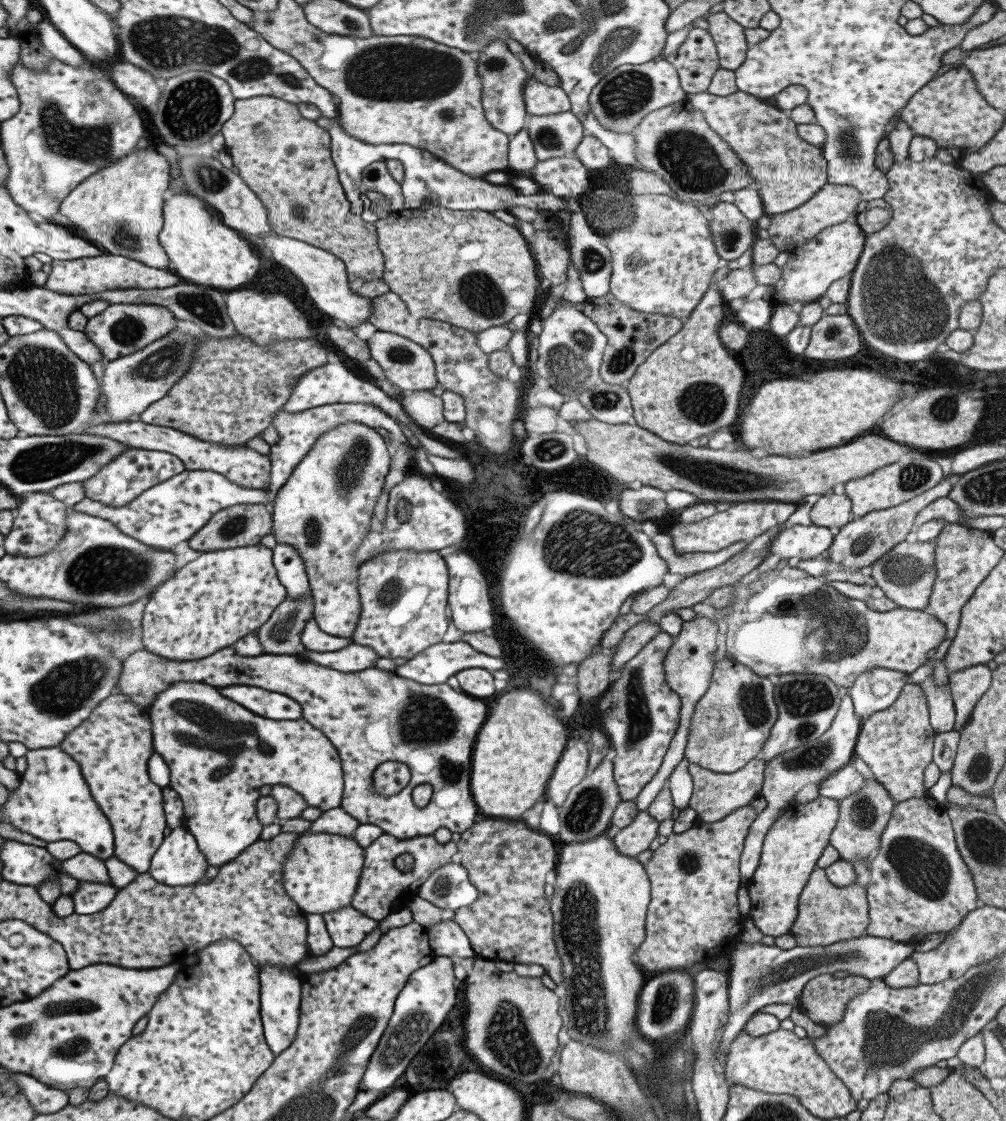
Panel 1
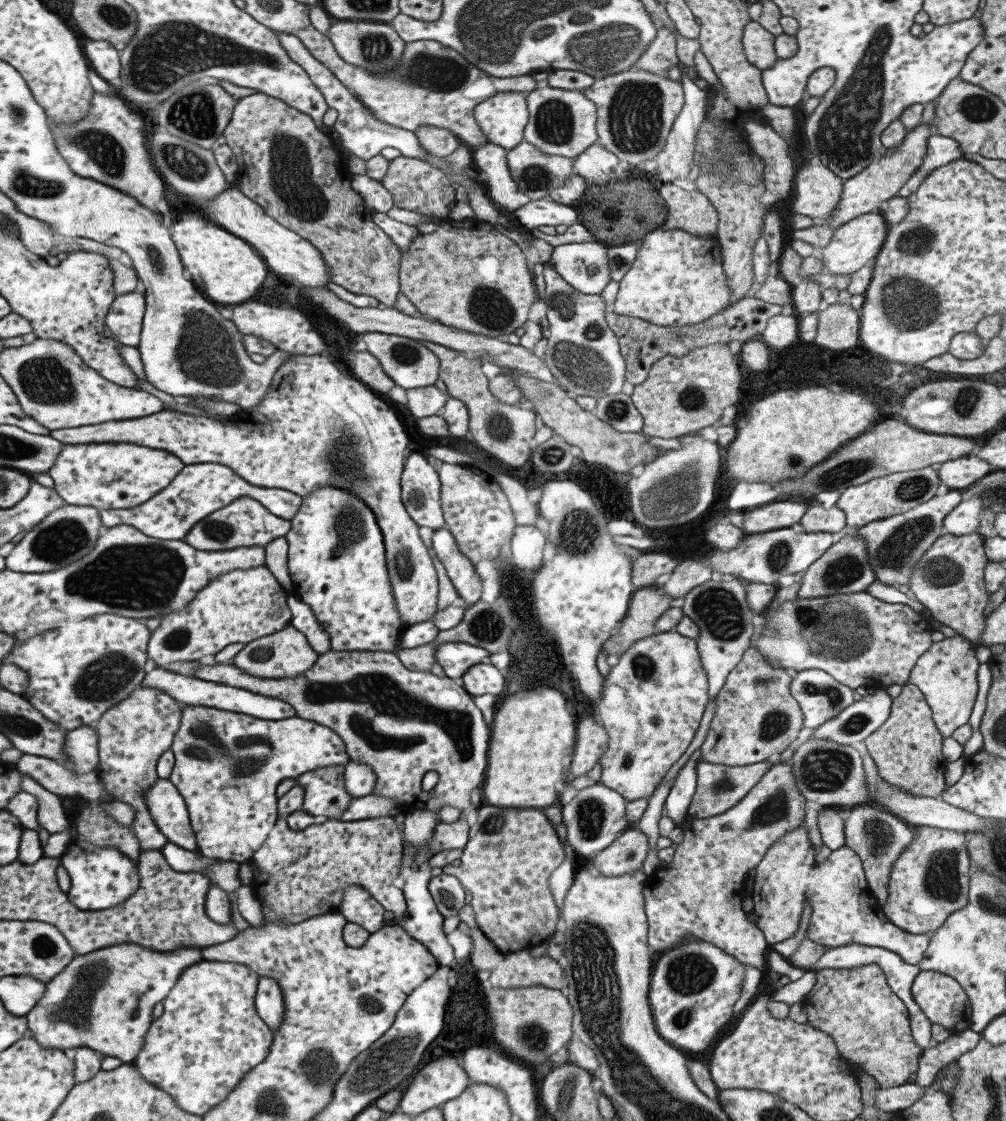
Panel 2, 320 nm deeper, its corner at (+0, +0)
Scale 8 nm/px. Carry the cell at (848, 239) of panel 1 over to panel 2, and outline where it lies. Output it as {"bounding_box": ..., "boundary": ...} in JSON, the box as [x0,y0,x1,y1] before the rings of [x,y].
{"bounding_box":[816,210,888,276],"boundary":[[[879,210],[856,216],[834,229],[829,242],[816,254],[824,262],[826,272],[836,274],[835,276],[850,276],[859,270],[865,263],[872,262],[884,243],[888,225],[879,214]]]}

